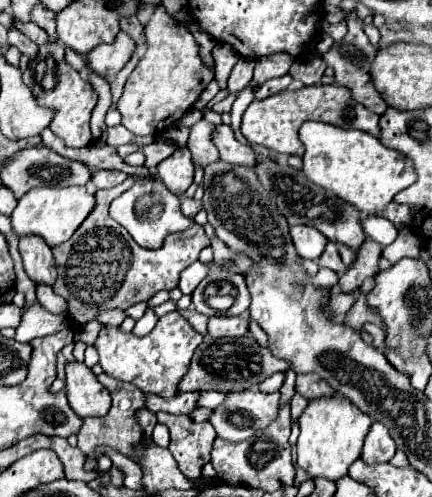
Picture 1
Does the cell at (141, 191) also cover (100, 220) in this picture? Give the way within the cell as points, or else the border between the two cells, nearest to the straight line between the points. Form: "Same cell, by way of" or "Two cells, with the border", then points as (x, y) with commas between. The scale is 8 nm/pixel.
Two cells, with the border (137, 177), (136, 184), (132, 186), (132, 189), (126, 190), (121, 196), (118, 196), (109, 207), (110, 216), (124, 228), (127, 228), (129, 234)

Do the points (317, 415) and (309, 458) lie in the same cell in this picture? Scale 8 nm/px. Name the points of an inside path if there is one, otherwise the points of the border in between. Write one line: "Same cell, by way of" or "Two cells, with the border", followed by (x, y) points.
Same cell, by way of (311, 449)

